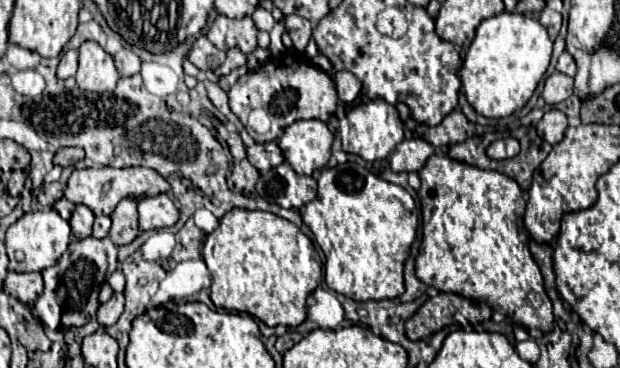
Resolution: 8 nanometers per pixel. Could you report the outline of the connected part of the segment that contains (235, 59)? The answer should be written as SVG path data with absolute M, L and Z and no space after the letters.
M229 49L229 51L227 51L227 59L225 59L225 63L223 63L221 67L215 69L215 75L217 75L217 77L221 77L221 75L229 75L231 69L243 65L245 61L247 61L247 55L245 55L245 53L239 53L239 49Z

